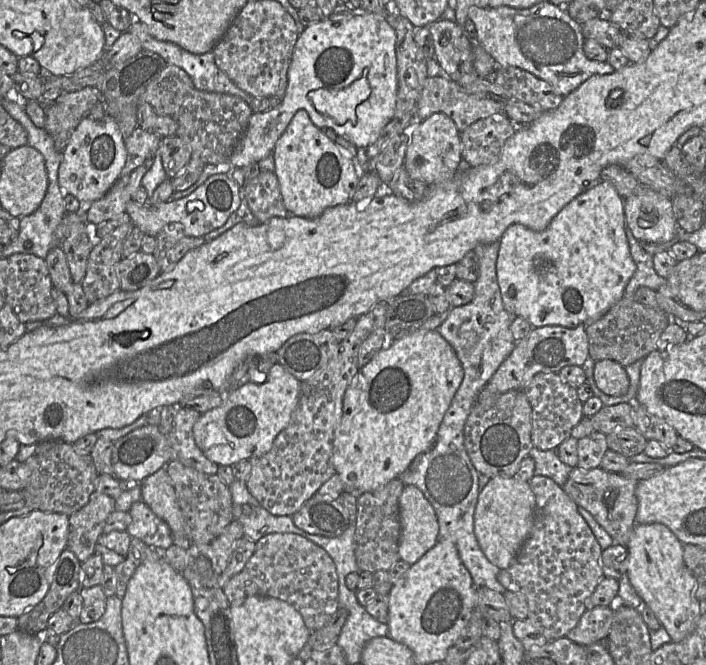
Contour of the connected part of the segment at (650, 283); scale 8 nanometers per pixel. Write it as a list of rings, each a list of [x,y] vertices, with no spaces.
[[[626,223],[625,233],[636,270],[627,284],[623,296],[634,299],[634,294],[639,287],[646,286],[656,291],[667,281],[656,273],[653,266],[653,256],[643,250],[640,242],[634,237]]]

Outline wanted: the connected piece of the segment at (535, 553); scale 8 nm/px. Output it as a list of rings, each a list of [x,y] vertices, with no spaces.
[[[534,475],[529,483],[536,498],[533,528],[513,563],[508,568],[501,569],[497,579],[506,590],[525,595],[528,619],[550,642],[566,637],[587,610],[588,598],[605,577],[601,560],[603,550],[591,528],[578,512],[578,505],[562,487],[551,478],[540,475]]]

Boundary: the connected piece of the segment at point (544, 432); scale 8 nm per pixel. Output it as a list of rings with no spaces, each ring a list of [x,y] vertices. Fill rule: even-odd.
[[[537,373],[522,390],[532,408],[531,441],[540,450],[556,450],[571,436],[572,429],[581,421],[583,403],[579,400],[576,388],[565,382],[559,373]]]

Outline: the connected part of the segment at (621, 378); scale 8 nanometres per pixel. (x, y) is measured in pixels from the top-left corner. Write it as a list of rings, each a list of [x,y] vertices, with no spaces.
[[[595,361],[593,376],[598,389],[607,395],[621,396],[629,389],[630,381],[625,367],[616,361]]]

